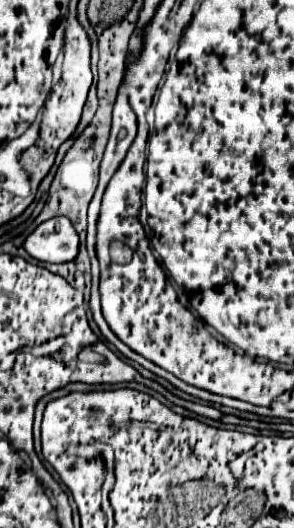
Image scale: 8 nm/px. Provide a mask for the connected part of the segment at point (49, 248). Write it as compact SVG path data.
M57 216L37 226L25 240L25 250L39 262L71 262L79 254L79 234L65 216Z

